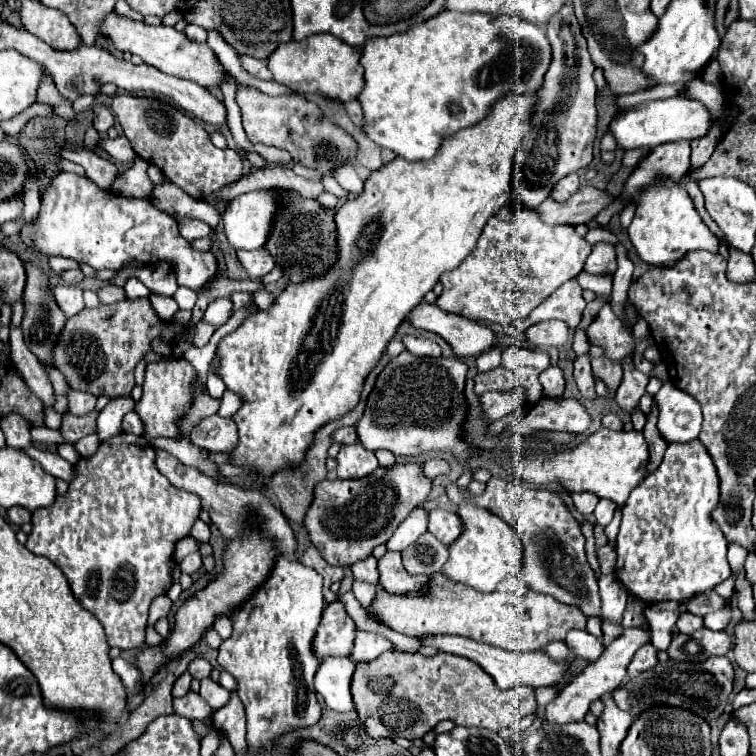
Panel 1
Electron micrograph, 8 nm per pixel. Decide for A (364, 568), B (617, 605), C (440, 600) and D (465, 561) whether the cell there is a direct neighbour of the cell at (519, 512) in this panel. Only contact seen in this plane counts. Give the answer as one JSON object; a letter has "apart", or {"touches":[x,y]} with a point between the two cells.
{"A":"apart","B":{"touches":[600,597]},"C":{"touches":[561,602]},"D":{"touches":[492,514]}}

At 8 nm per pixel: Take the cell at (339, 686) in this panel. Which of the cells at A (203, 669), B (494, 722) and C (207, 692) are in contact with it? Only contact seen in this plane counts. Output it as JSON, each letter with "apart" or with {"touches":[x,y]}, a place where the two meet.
{"A":"apart","B":{"touches":[350,686]},"C":"apart"}

